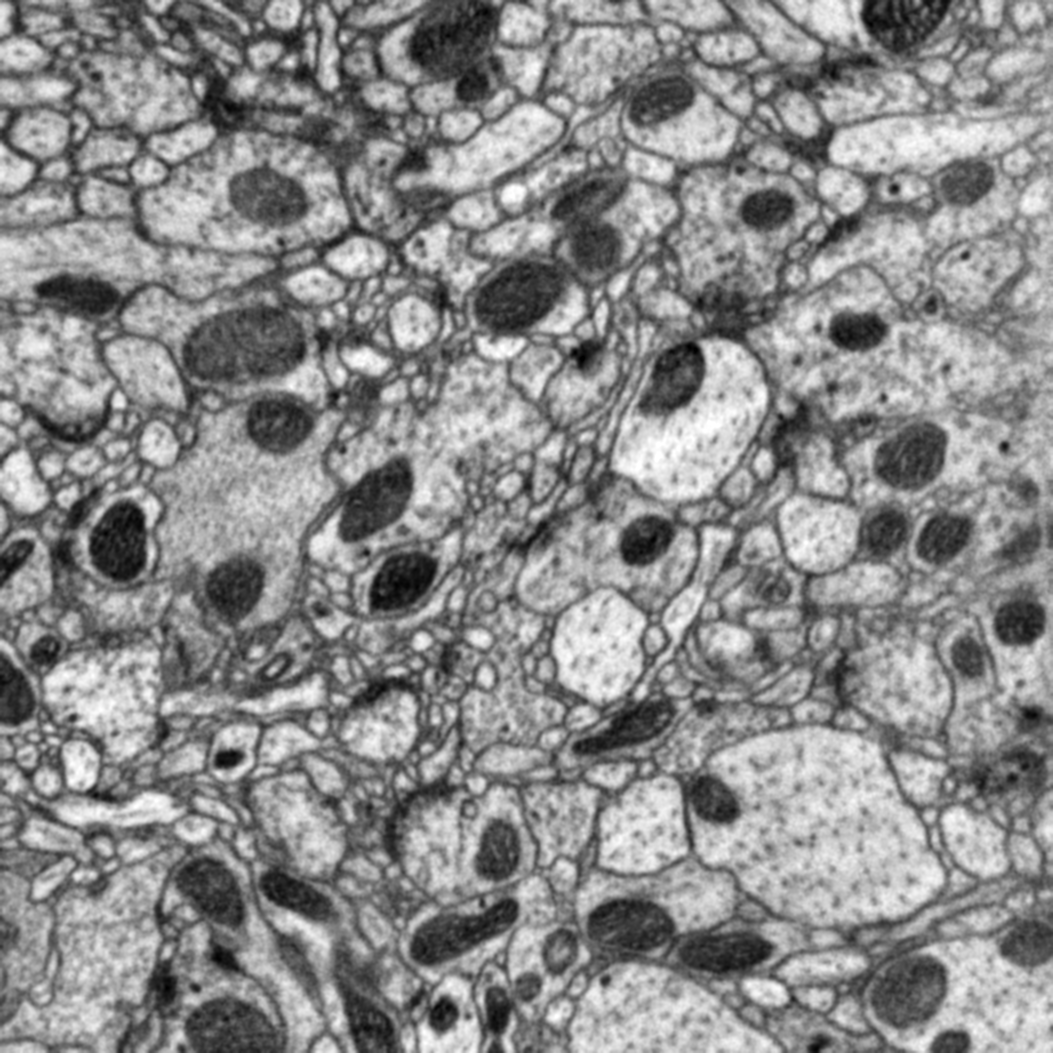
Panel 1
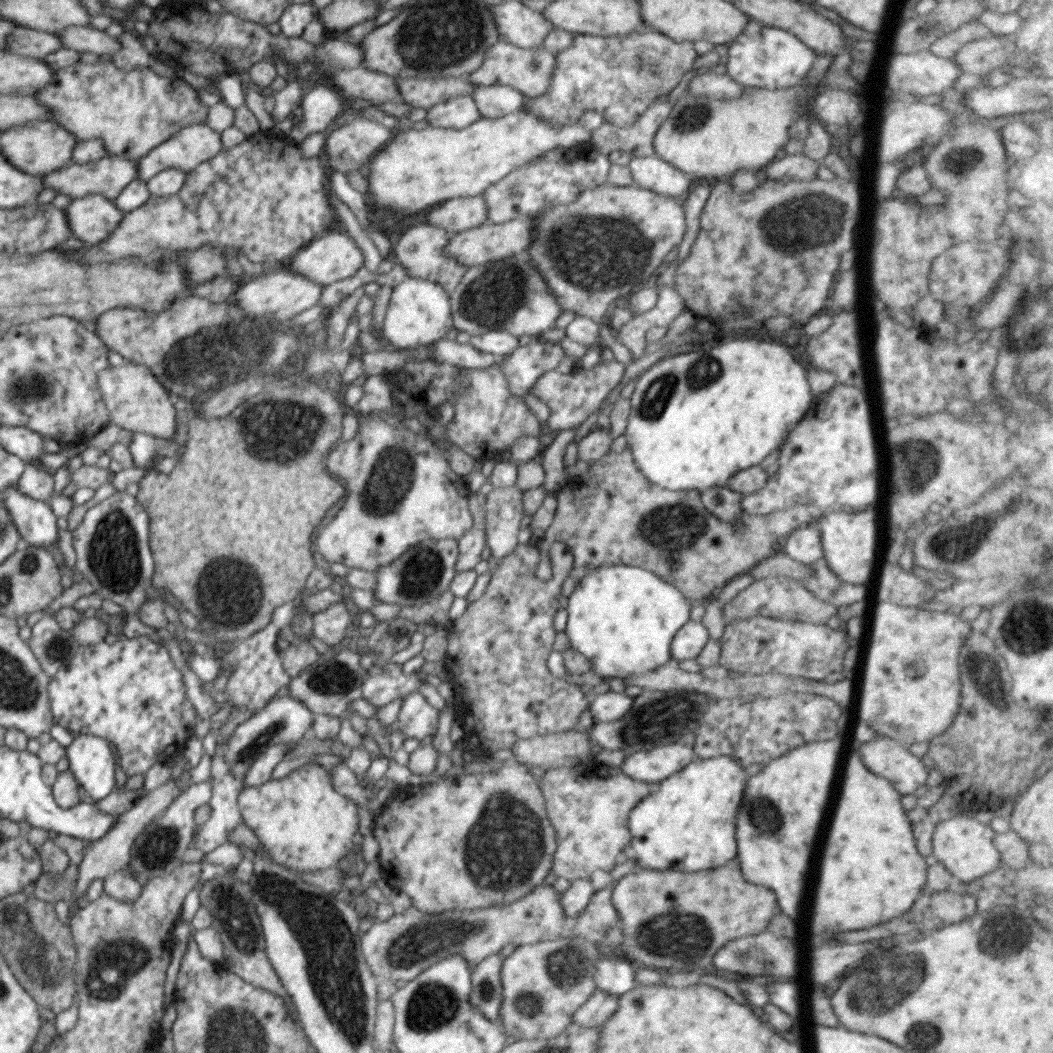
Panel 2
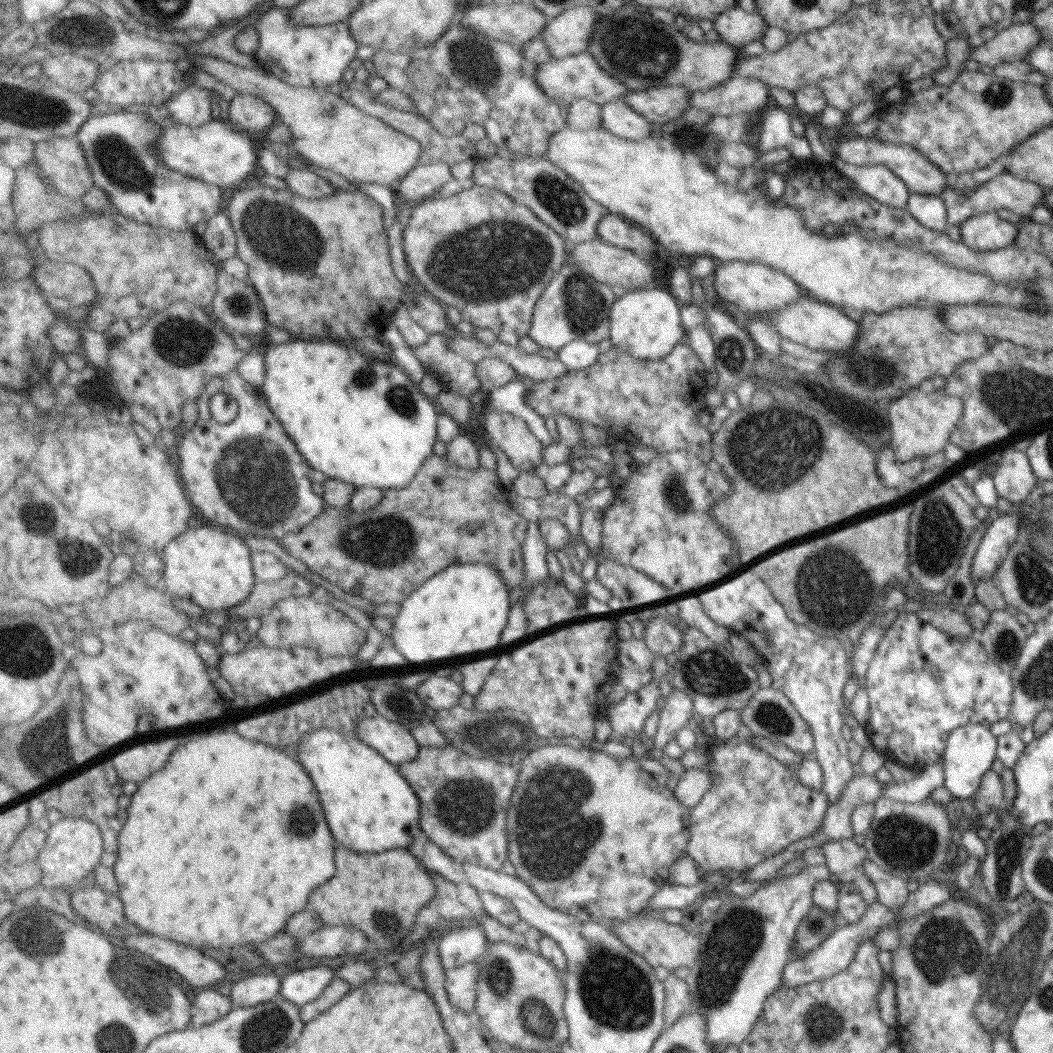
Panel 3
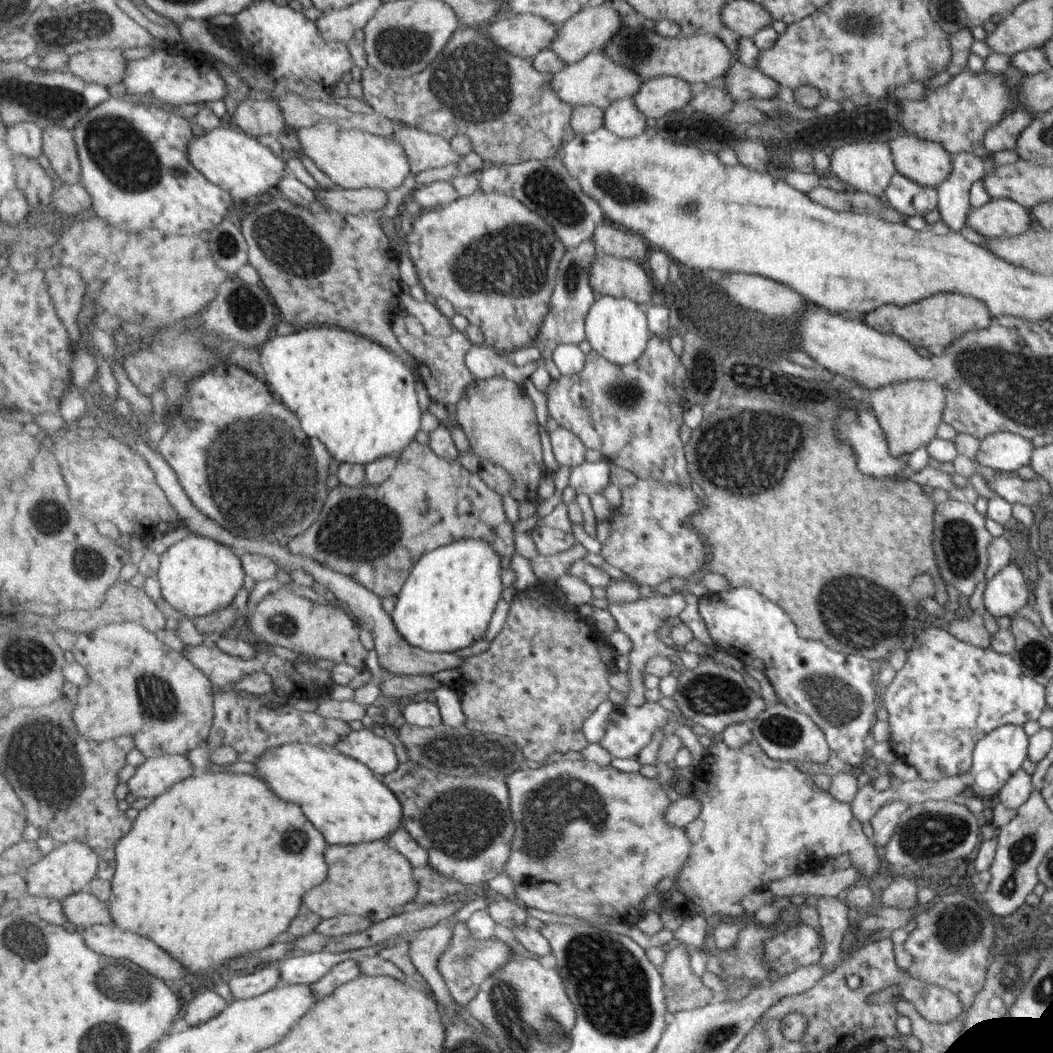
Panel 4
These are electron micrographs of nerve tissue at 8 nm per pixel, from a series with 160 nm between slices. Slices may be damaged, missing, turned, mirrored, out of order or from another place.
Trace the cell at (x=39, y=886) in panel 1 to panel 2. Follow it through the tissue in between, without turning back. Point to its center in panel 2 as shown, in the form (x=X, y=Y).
(x=110, y=854)

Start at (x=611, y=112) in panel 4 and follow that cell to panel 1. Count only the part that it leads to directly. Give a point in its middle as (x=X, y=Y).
(x=457, y=126)

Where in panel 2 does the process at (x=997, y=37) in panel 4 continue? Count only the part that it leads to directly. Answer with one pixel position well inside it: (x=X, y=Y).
(x=87, y=40)

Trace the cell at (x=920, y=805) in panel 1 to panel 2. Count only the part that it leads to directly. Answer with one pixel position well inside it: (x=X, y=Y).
(x=905, y=771)

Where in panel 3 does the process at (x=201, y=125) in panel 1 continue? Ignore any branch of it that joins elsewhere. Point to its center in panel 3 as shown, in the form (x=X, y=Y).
(x=921, y=178)

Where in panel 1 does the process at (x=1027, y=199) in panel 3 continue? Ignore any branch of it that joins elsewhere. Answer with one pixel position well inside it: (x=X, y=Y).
(x=106, y=148)

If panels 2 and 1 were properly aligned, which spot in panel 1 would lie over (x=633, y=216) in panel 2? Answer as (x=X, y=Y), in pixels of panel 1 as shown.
(x=609, y=211)

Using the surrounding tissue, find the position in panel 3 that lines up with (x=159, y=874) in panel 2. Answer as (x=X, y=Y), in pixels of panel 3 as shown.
(x=894, y=869)

